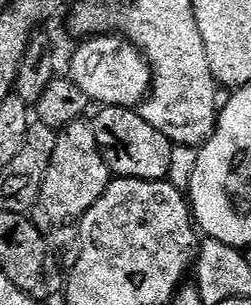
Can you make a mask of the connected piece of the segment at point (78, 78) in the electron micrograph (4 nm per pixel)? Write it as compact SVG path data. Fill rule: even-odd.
M101 35L81 40L72 57L71 81L97 106L117 105L136 109L146 100L153 84L152 67L139 45L123 35ZM97 101L97 102L96 102Z

